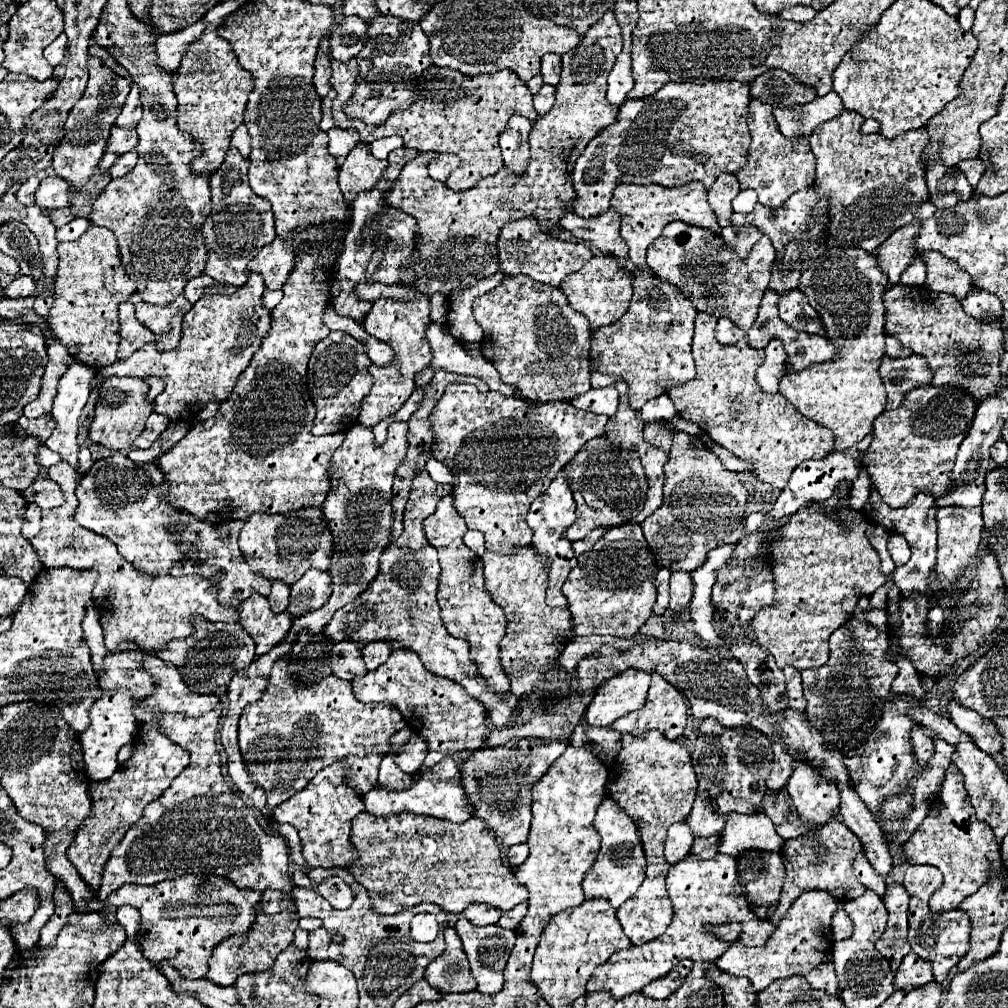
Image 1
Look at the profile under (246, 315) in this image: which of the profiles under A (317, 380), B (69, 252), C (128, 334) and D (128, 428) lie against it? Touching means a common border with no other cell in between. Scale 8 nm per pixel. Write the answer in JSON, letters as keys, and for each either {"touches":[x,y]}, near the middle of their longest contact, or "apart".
{"A":"apart","B":{"touches":[107,365]},"C":{"touches":[135,350]},"D":{"touches":[125,376]}}

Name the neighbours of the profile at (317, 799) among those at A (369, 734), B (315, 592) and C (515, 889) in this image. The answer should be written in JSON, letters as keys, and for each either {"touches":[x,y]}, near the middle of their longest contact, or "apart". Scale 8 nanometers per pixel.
{"A":{"touches":[315,775]},"B":"apart","C":{"touches":[349,839]}}

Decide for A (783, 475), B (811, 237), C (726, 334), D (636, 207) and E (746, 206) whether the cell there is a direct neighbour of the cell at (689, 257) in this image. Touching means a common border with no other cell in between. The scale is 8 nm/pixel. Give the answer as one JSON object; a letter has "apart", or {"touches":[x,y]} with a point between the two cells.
{"A":{"touches":[709,314]},"B":{"touches":[774,257]},"C":{"touches":[733,322]},"D":{"touches":[672,222]},"E":"apart"}

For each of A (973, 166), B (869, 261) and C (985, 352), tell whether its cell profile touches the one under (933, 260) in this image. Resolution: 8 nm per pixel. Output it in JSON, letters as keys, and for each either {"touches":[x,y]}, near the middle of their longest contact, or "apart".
{"A":"apart","B":"apart","C":{"touches":[943,292]}}

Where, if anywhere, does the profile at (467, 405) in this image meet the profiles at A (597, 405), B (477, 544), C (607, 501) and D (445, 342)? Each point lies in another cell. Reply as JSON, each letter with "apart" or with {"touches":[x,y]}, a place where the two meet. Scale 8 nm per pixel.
{"A":{"touches":[588,410]},"B":{"touches":[483,536]},"C":{"touches":[575,455]},"D":{"touches":[504,394]}}

